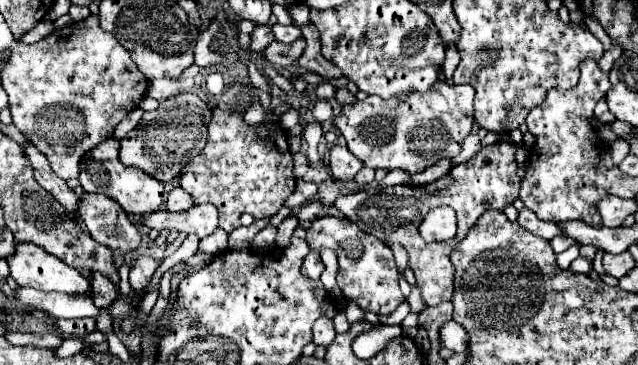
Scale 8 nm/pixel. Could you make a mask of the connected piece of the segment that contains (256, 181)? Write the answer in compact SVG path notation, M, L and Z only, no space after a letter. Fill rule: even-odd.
M238 93L232 109L214 107L212 123L208 125L208 143L194 159L180 171L180 187L192 197L196 205L212 203L220 215L220 227L230 233L240 227L240 215L250 213L254 219L274 217L284 199L295 191L296 178L292 173L292 153L286 131L274 123L248 125L244 111L252 105L250 93Z

